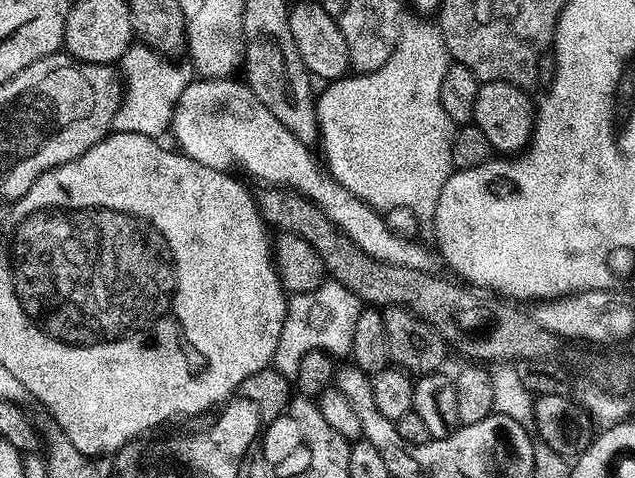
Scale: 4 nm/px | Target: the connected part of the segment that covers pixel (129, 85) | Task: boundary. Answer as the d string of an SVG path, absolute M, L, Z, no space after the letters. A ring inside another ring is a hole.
M132 44L120 59L120 77L124 83L122 106L114 117L117 132L136 132L140 136L157 139L170 128L174 105L180 100L184 88L192 81L189 65L177 66L167 55L158 54L150 46Z

